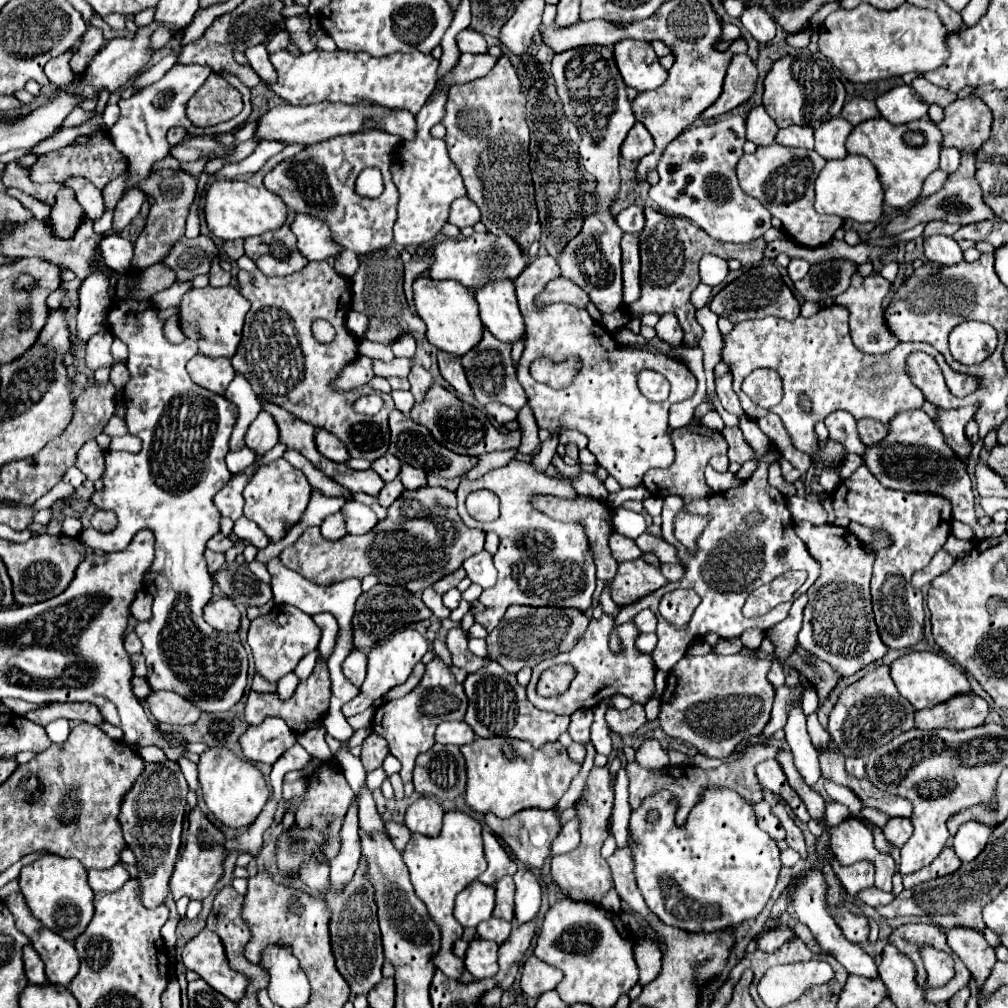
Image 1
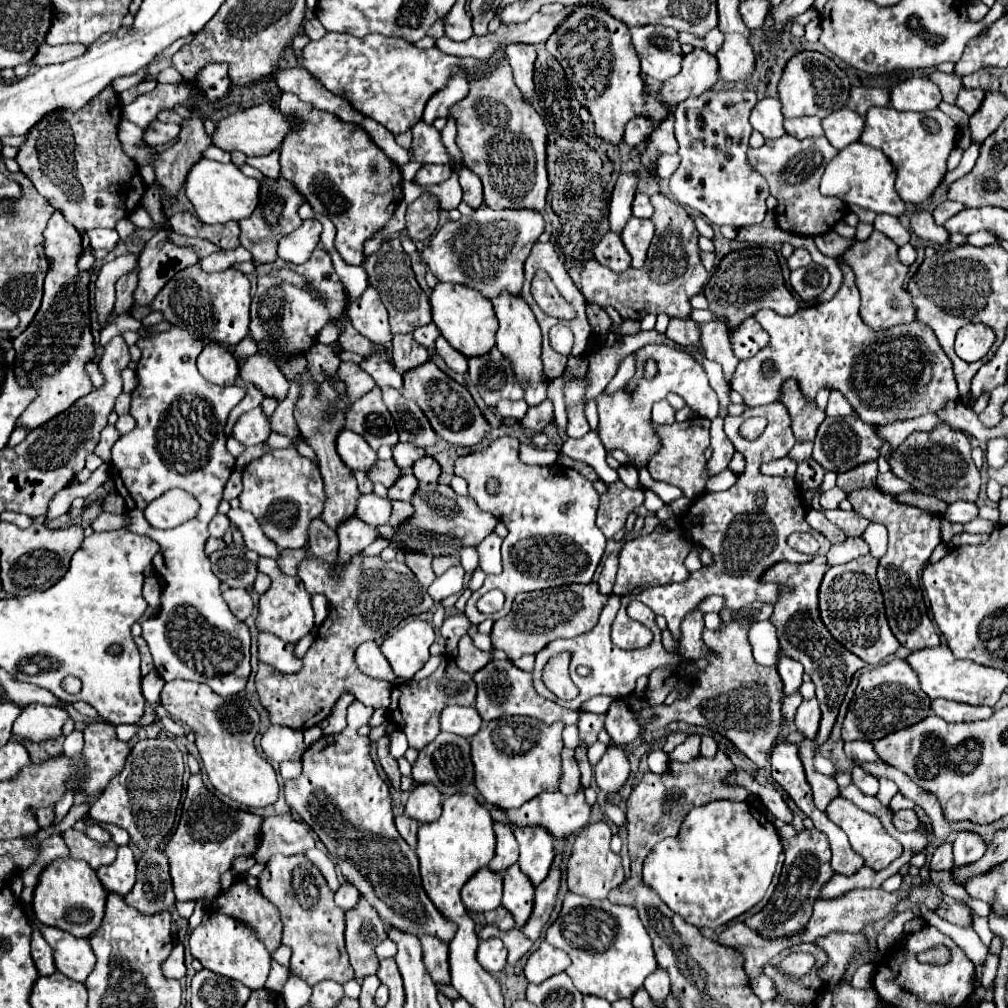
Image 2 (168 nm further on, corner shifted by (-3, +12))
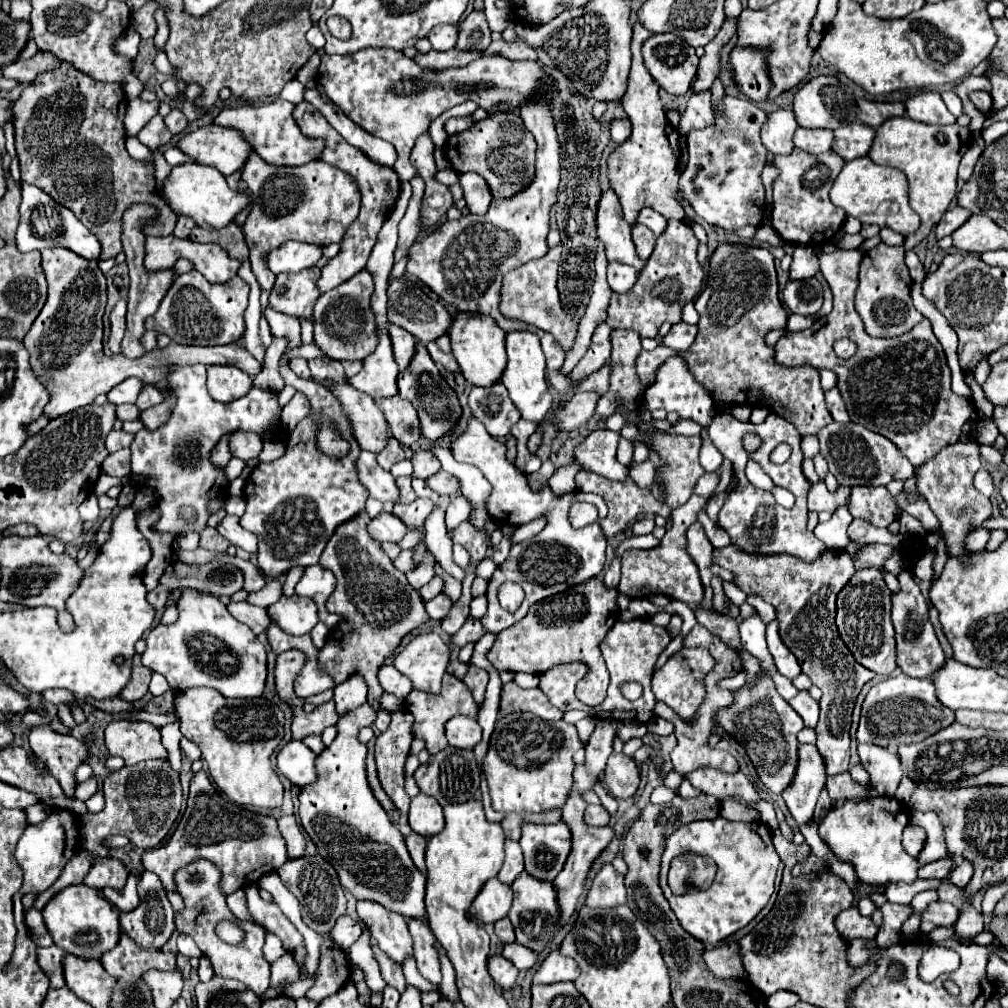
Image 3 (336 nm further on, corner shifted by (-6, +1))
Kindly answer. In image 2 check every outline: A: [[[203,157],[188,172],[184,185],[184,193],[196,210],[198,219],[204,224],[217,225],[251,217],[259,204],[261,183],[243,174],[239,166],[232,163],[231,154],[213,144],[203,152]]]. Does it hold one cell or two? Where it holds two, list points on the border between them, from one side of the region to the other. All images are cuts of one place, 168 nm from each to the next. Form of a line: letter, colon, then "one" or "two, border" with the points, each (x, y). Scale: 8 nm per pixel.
A: two, border (204, 158), (215, 159), (223, 163), (231, 162)

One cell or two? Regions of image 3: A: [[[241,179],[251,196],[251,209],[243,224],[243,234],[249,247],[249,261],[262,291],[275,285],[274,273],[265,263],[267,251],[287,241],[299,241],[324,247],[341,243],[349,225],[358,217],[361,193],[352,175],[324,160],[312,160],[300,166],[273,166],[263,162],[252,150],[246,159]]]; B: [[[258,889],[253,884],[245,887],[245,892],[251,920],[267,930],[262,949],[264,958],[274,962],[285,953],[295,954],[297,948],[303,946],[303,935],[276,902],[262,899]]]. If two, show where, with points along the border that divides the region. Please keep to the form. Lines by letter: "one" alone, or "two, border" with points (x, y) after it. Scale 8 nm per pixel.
A: one
B: two, border (267, 933), (270, 932), (279, 940), (285, 952)

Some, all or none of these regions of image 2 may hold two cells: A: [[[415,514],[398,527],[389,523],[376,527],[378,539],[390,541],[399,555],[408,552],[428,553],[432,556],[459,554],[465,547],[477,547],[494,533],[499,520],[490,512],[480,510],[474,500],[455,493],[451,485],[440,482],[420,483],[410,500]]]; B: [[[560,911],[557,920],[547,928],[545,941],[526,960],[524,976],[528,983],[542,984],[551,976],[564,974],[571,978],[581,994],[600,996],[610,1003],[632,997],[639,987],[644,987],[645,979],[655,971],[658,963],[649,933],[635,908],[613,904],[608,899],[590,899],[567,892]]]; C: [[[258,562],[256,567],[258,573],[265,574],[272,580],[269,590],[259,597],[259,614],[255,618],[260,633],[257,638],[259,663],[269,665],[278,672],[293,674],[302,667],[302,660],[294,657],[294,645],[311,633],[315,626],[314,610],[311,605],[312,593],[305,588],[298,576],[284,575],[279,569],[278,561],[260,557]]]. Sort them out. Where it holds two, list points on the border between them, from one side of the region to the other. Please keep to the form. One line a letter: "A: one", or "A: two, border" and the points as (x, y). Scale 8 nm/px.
A: one
B: two, border (545, 941), (558, 947), (568, 956), (570, 963), (565, 968), (564, 973)
C: two, border (260, 633), (270, 632), (280, 639), (294, 644)

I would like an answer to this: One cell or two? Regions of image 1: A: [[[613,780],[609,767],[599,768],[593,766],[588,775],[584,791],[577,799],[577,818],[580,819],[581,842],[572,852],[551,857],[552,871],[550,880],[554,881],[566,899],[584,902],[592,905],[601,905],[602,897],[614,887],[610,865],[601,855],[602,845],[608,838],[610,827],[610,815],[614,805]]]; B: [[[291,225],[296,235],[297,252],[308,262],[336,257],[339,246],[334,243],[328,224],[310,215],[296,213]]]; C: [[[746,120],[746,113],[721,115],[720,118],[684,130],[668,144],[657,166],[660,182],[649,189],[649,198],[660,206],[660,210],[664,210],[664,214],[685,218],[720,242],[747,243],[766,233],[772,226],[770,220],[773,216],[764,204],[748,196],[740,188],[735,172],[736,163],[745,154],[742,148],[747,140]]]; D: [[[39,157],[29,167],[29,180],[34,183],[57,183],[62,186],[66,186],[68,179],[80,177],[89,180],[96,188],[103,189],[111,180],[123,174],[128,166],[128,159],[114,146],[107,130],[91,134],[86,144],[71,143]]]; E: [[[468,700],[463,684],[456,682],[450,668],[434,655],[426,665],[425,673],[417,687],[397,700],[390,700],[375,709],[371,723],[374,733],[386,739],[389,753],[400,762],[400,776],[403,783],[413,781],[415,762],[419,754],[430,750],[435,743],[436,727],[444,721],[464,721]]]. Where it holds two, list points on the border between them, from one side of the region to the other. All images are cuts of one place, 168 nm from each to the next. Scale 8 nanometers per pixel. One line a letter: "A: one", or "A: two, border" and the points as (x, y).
A: one
B: one
C: one
D: one
E: one

